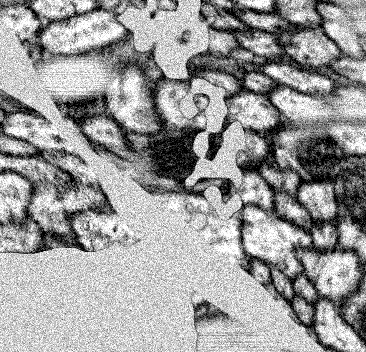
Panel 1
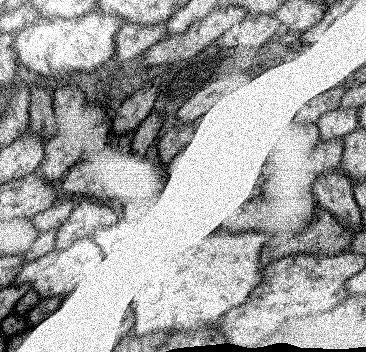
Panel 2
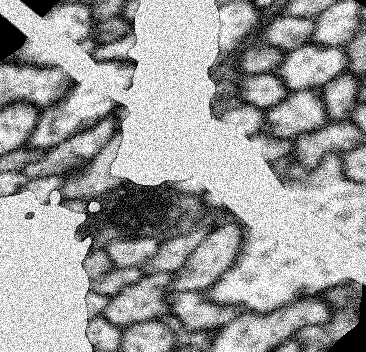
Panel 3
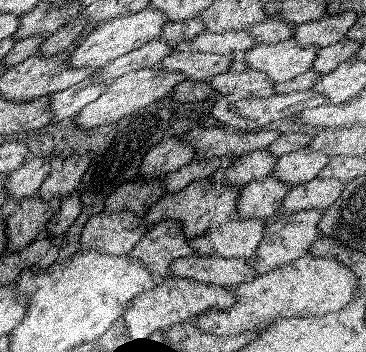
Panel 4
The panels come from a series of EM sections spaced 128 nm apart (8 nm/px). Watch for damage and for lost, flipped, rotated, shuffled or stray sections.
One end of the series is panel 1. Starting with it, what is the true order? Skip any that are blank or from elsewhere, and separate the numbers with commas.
1, 2, 3, 4

